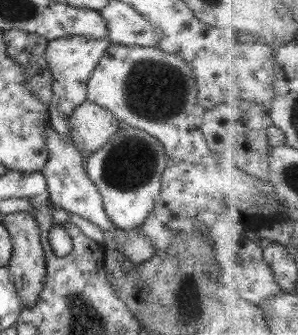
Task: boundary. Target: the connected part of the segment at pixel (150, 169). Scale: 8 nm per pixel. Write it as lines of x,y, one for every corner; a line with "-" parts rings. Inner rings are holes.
123,122
108,142
83,160
87,178
100,194
109,222
126,232
137,228
149,216
160,193
160,178
166,163
163,147
155,138

